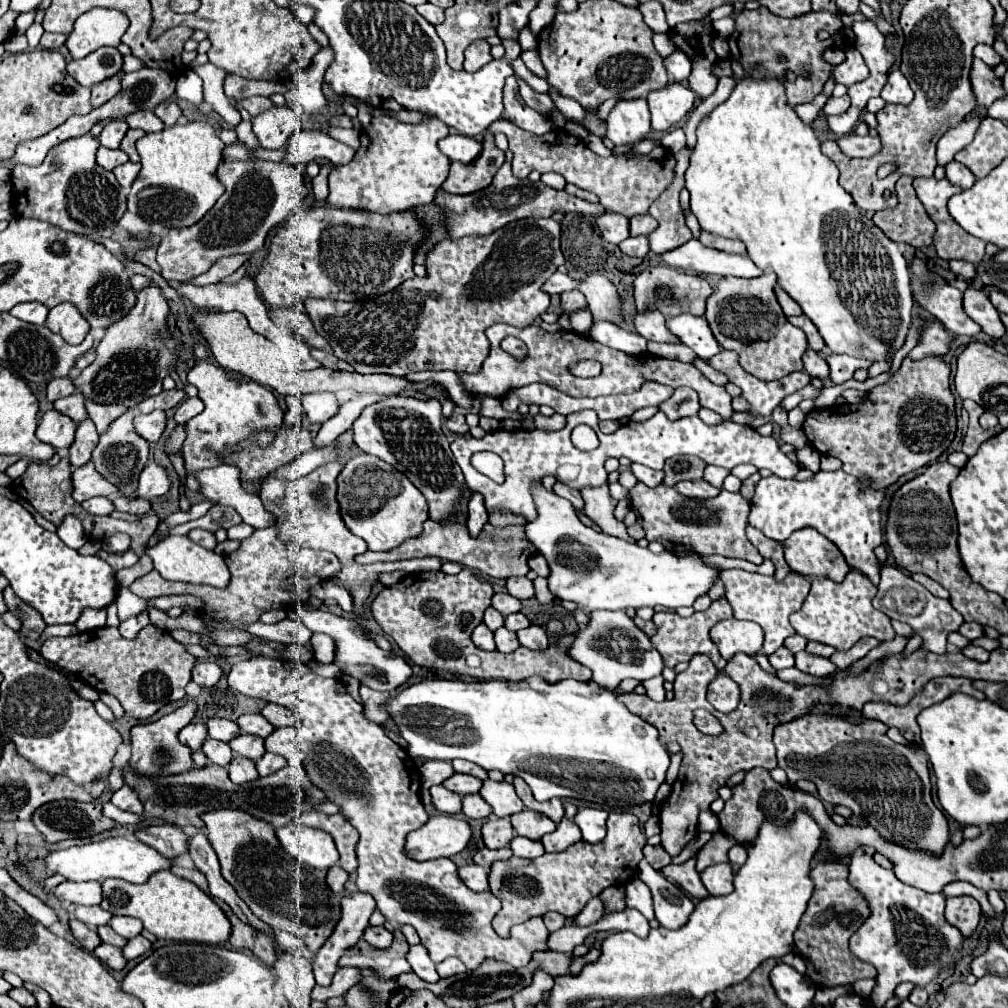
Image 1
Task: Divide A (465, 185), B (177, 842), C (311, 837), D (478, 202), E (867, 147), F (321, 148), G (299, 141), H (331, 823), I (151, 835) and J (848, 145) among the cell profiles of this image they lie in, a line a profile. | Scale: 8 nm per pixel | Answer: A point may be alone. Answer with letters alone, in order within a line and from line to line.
A
B I
C
D
E J
F G
H

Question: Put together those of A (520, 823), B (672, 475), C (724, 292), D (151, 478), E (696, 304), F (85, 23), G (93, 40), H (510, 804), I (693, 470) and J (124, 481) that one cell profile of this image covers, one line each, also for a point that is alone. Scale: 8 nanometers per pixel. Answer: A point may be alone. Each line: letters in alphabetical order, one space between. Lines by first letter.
A
B I
C
D
E
F G
H
J

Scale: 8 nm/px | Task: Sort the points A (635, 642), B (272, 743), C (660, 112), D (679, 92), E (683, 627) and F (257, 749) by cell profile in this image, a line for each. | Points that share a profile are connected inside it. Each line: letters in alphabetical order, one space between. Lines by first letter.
A
B
C D
E
F

